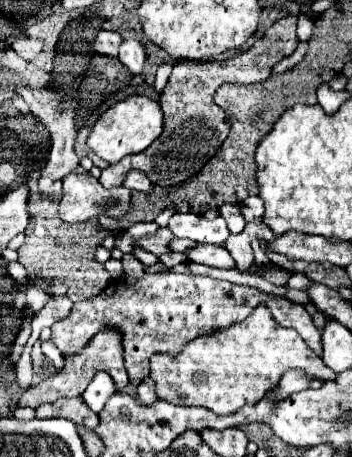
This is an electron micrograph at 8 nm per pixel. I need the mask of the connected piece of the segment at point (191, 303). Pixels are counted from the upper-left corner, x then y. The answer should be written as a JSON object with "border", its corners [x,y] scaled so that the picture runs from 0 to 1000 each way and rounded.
{"border":[[[412,600],[401,613],[361,613],[355,604],[321,613],[276,652],[213,661],[196,696],[168,700],[145,713],[145,744],[179,779],[224,775],[264,731],[287,718],[315,713],[349,731],[355,805],[366,836],[395,845],[406,827],[423,823],[423,783],[435,775],[514,775],[520,757],[548,740],[605,731],[628,718],[662,713],[662,705],[690,705],[713,674],[730,665],[764,670],[776,700],[810,718],[832,718],[878,753],[895,775],[912,775],[912,731],[889,709],[889,696],[866,670],[838,665],[804,648],[747,643],[707,626],[673,626],[639,613],[605,613],[588,604],[548,600]]]}

